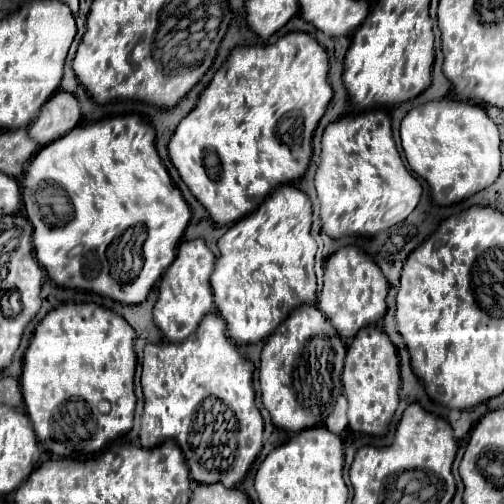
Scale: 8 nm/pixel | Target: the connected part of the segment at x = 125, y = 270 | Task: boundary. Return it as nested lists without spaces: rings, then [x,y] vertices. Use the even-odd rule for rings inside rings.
[[[116,115],[96,123],[78,125],[60,139],[44,145],[30,161],[22,179],[22,193],[26,193],[26,201],[22,203],[34,227],[32,239],[38,263],[46,269],[48,277],[56,285],[86,289],[120,303],[138,305],[146,301],[154,283],[172,265],[178,243],[190,219],[190,209],[186,209],[186,201],[162,165],[154,137],[156,133],[152,125],[140,115]],[[38,181],[58,181],[58,185],[66,189],[66,197],[70,197],[70,209],[74,209],[74,217],[70,217],[66,225],[46,225],[46,221],[38,217],[38,209],[30,209],[30,189],[34,189]],[[78,245],[84,247],[84,253],[80,257],[70,257],[72,249]]]

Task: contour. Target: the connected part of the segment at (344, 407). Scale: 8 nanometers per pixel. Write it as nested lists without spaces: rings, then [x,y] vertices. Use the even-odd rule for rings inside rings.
[[[346,395],[338,397],[338,401],[334,405],[334,411],[326,419],[326,427],[332,433],[338,433],[338,435],[348,429],[348,399],[346,399]]]

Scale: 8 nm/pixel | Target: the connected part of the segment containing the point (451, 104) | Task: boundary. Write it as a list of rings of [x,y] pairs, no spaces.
[[[444,97],[408,111],[400,123],[400,139],[408,165],[428,181],[438,205],[458,203],[500,175],[500,137],[482,105]]]

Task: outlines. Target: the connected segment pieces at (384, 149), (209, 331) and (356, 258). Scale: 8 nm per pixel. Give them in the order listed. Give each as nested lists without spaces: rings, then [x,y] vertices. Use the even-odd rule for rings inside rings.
[[[384,109],[348,113],[330,123],[322,135],[322,155],[316,169],[314,187],[320,199],[322,231],[338,239],[344,235],[376,235],[404,221],[420,201],[422,187],[404,167],[390,129],[390,115]]]
[[[208,313],[198,329],[184,341],[160,341],[148,343],[144,347],[144,371],[142,371],[142,389],[144,389],[144,413],[140,429],[140,445],[154,447],[166,439],[178,441],[180,449],[186,455],[192,479],[198,483],[224,483],[234,487],[240,483],[250,469],[252,461],[262,449],[264,421],[256,407],[256,393],[252,387],[254,365],[240,355],[238,345],[226,333],[226,321],[218,313]]]
[[[346,245],[332,253],[324,263],[324,285],[318,295],[318,309],[330,317],[342,337],[354,337],[362,325],[378,323],[386,313],[388,283],[372,257],[356,245]]]

